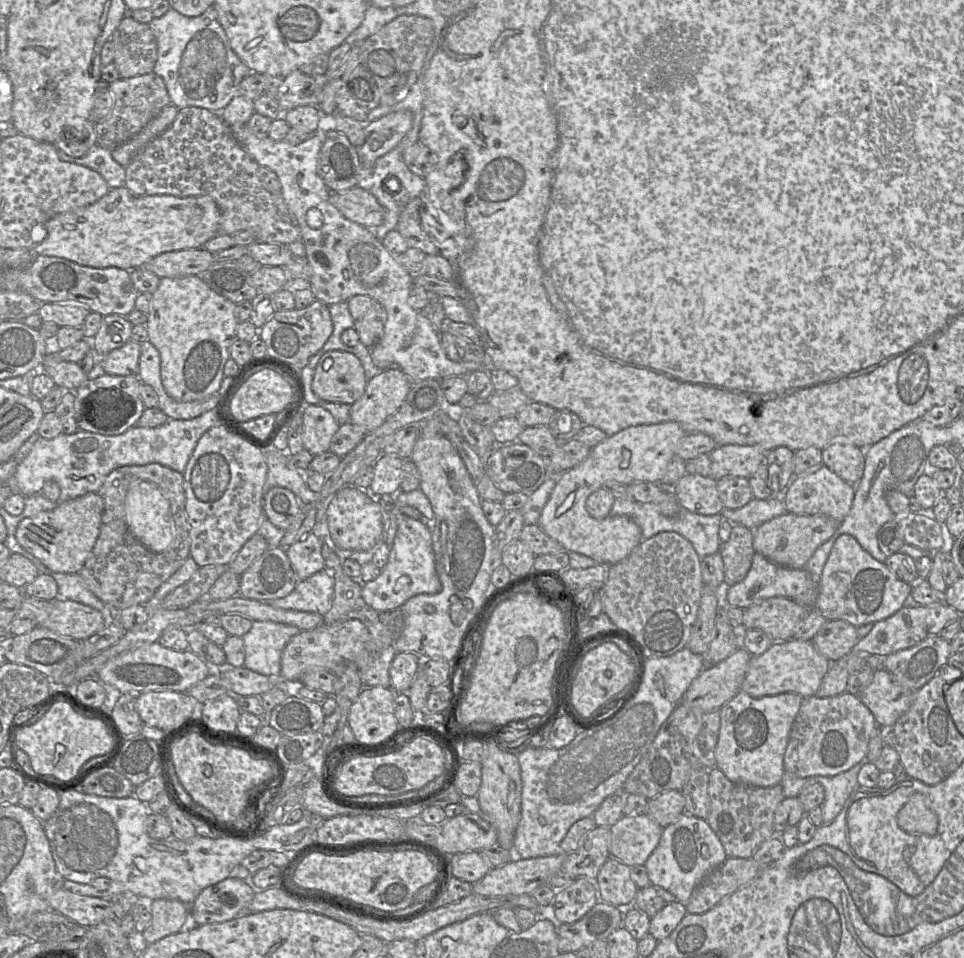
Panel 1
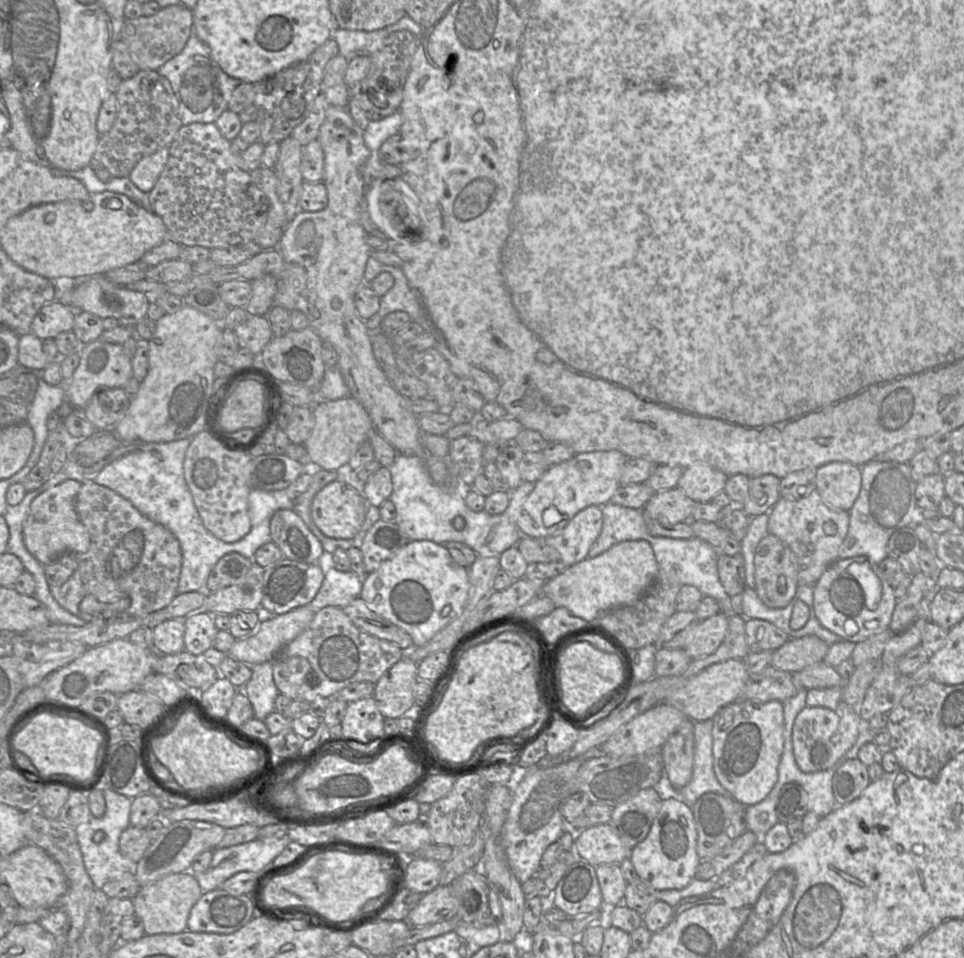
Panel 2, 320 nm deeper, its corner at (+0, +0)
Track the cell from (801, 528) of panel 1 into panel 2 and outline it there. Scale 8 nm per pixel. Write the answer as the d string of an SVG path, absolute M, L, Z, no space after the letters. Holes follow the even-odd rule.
M767 534L756 548L754 566L759 599L770 608L786 607L798 587L796 562L790 548Z

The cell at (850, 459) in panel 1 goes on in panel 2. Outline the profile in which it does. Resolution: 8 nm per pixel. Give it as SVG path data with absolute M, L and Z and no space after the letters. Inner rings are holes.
M830 462L816 470L816 490L833 509L850 511L859 496L861 467L849 462Z

